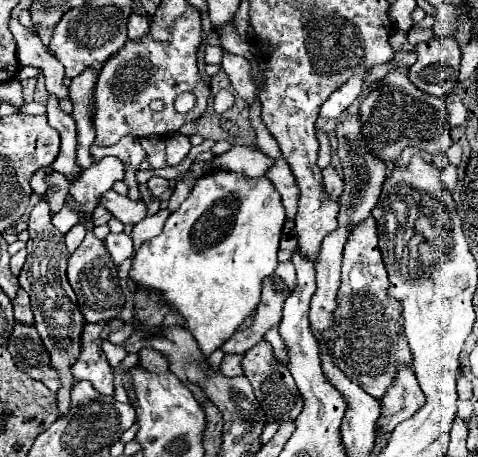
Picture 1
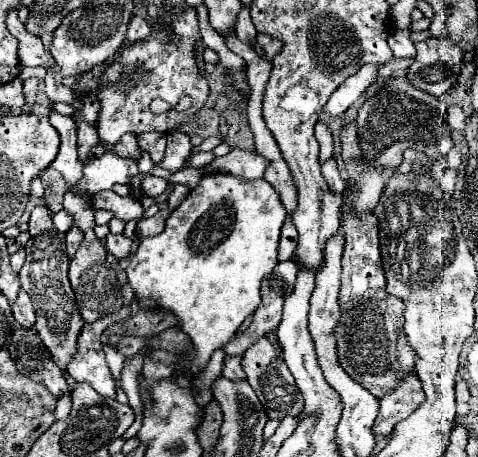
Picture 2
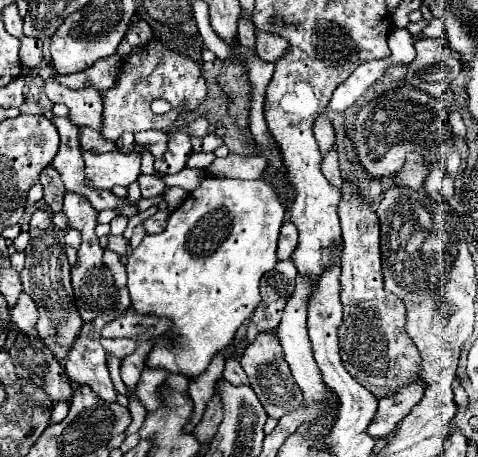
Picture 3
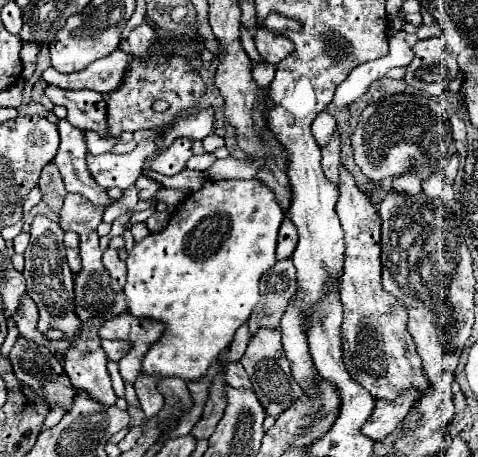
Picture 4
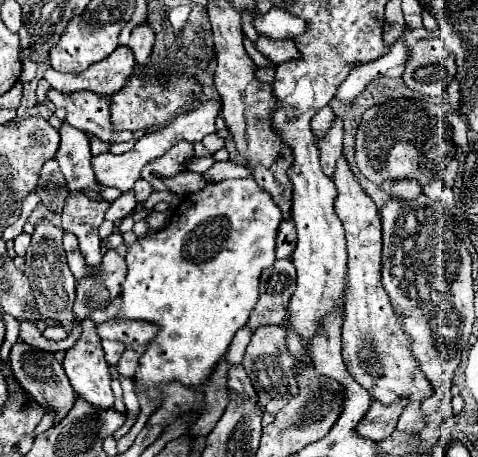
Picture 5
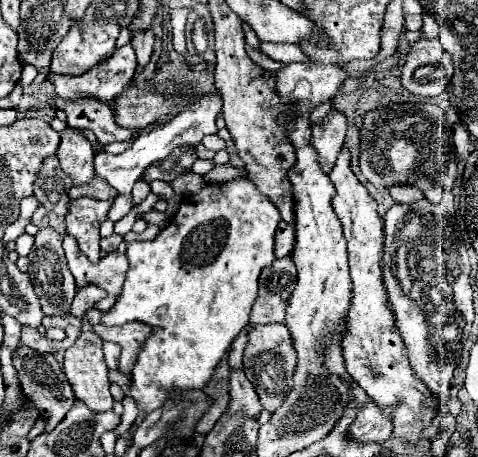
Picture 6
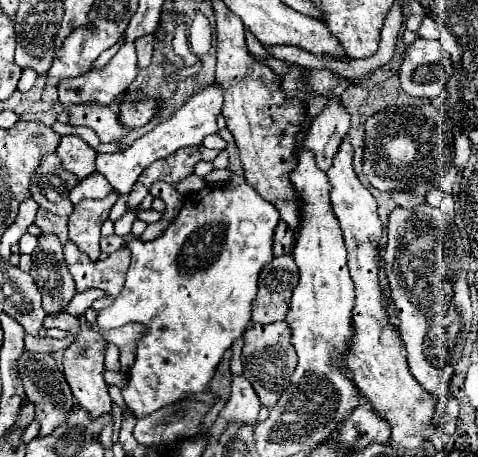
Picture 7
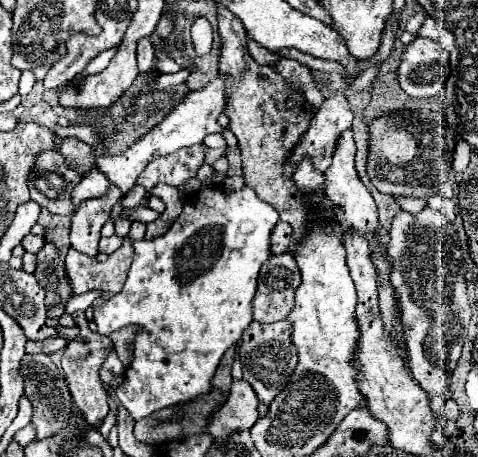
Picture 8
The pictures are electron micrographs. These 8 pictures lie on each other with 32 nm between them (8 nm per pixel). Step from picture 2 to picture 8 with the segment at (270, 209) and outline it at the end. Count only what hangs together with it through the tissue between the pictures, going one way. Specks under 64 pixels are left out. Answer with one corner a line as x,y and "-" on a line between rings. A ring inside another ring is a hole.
204,188
184,202
182,214
164,236
134,242
134,260
124,288
94,308
94,320
100,334
112,334
124,326
138,326
134,336
134,360
124,370
124,382
116,390
120,406
138,422
156,410
186,404
200,394
210,392
212,376
224,356
234,346
252,318
252,298
260,266
270,258
270,232
278,222
278,212
264,204
252,188
224,194
216,188

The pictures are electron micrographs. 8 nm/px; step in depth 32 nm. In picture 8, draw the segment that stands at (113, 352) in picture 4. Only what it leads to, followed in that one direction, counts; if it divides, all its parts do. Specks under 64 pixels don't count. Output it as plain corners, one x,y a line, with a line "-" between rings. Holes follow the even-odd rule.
112,352
112,356
108,356
108,358
104,360
104,368
106,368
108,372
116,374
116,376
122,376
122,372
124,372
124,364
118,360
118,354
116,354
116,352

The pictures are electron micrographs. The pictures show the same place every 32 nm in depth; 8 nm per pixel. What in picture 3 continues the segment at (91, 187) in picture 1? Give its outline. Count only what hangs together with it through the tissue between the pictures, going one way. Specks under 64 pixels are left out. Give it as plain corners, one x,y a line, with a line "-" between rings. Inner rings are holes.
138,146
134,152
128,154
86,152
84,160
90,184
96,188
114,188
114,186
128,188
140,176
140,158
144,150
148,148

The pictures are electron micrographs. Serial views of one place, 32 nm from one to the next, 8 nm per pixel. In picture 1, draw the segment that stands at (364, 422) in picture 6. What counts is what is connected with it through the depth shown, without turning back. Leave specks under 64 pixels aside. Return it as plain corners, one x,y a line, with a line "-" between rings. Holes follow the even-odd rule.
400,368
396,376
396,384
388,388
386,396
380,400
380,416
376,420
376,430
382,434
390,434
396,424
404,422
424,404
424,392
418,386
418,380
412,368

